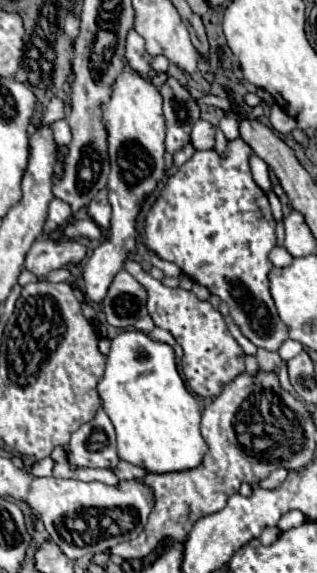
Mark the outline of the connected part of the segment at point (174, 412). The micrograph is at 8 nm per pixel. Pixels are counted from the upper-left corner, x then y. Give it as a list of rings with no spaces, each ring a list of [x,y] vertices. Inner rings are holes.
[[[138,330],[118,334],[112,340],[112,348],[106,360],[106,372],[104,378],[98,382],[98,392],[102,398],[102,408],[116,428],[120,460],[146,468],[152,474],[192,470],[202,462],[204,454],[208,452],[208,444],[200,434],[200,406],[178,374],[172,346],[154,342]]]

